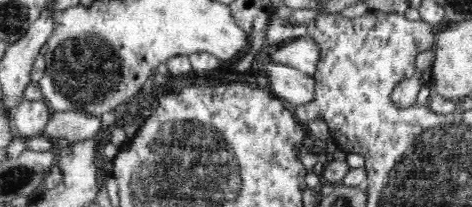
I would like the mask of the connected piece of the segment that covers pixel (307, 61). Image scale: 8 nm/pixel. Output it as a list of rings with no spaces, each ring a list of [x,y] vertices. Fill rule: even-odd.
[[[304,35],[288,41],[283,46],[271,49],[268,56],[269,64],[288,65],[302,73],[312,76],[317,64],[319,48],[310,37]]]

